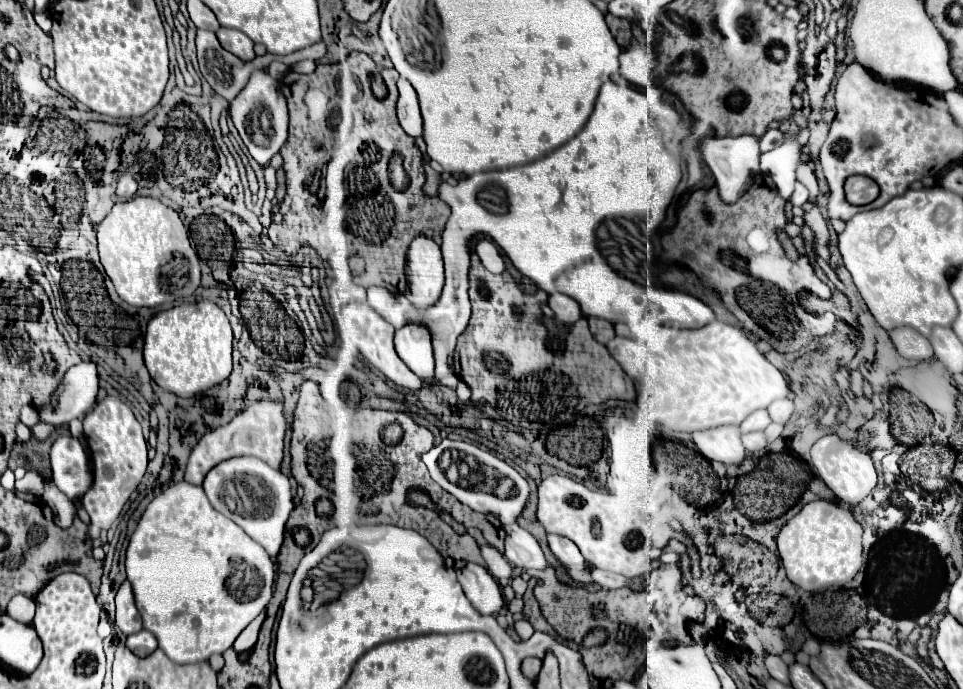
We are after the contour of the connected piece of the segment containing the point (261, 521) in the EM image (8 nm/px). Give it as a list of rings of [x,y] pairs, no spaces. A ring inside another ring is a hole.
[[[238,456],[214,466],[206,474],[202,488],[214,510],[236,522],[252,540],[264,546],[270,558],[276,558],[284,540],[286,520],[294,508],[288,476],[254,456]]]

